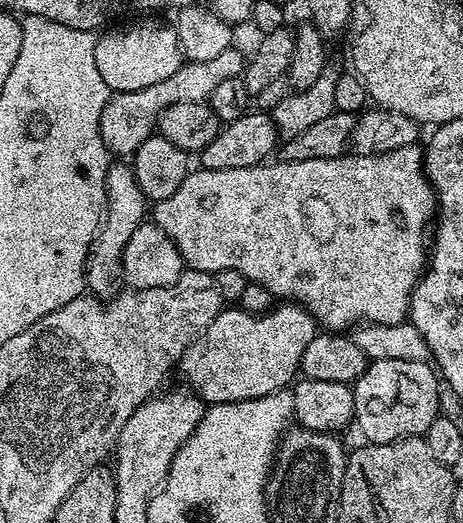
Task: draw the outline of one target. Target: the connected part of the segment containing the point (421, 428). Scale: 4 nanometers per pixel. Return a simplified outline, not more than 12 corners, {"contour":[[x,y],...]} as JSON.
{"contour":[[423,359],[371,361],[353,421],[373,445],[426,434],[440,416]]}

